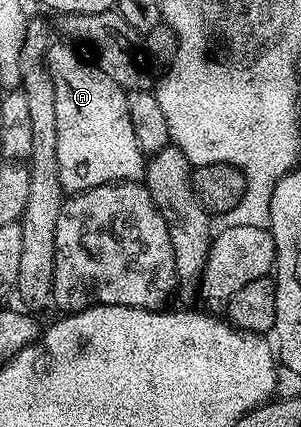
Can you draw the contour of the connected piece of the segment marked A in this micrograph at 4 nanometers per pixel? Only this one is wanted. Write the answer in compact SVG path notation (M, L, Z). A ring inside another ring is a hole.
M59 41L49 45L48 71L54 80L58 176L62 180L62 188L66 192L79 192L95 186L109 186L112 182L140 182L144 176L146 155L138 148L138 140L134 140L130 108L126 108L126 91L114 84L114 80L110 80L110 76L106 76L106 72L102 72L99 66L91 61L83 62L76 55L75 45Z

